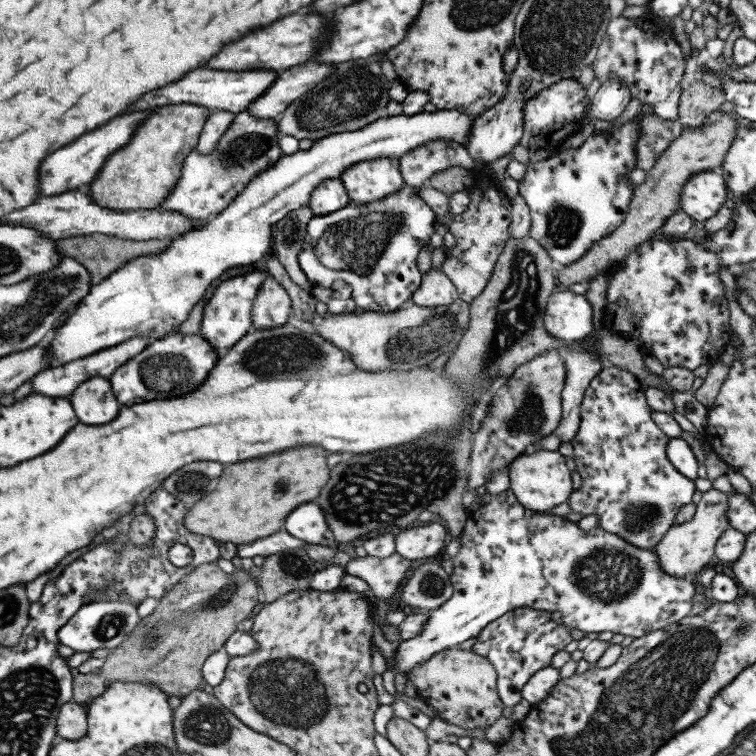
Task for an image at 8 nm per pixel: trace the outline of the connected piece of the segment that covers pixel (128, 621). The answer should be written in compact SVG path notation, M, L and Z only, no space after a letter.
M109 600L96 601L82 605L58 630L59 644L75 650L75 652L92 652L98 648L116 648L129 634L132 634L142 618L138 615L137 605L132 601L110 602Z

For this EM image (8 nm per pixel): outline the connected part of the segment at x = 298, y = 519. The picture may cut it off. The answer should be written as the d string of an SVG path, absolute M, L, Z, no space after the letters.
M308 502L294 508L294 512L285 519L283 529L294 535L294 538L303 540L304 543L318 545L325 538L326 530L330 527L320 506Z

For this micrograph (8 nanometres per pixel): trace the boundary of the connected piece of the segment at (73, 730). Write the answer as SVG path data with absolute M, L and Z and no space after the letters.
M76 702L63 704L57 716L56 730L63 739L81 739L88 730L86 706Z

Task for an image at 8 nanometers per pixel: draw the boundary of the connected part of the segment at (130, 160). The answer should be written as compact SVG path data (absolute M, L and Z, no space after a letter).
M179 104L153 109L135 130L130 143L111 154L88 188L98 206L116 210L155 209L161 206L181 175L184 159L197 149L210 110Z

